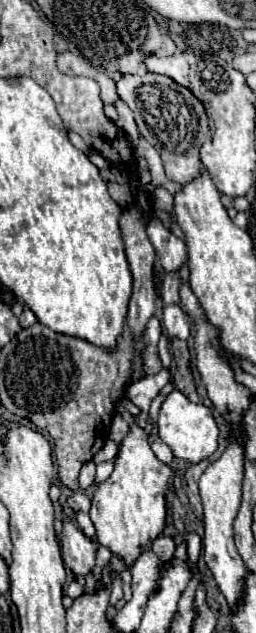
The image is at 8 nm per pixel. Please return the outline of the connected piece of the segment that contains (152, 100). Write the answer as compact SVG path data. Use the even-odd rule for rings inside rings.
M156 73L122 75L116 81L118 95L128 103L134 113L140 135L160 153L166 177L176 183L190 183L202 173L200 147L208 139L208 117L202 101L190 89L178 85L174 79Z

